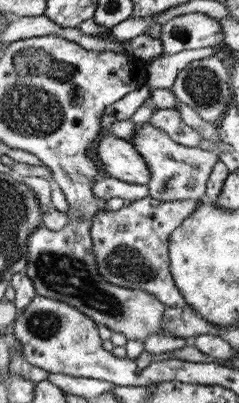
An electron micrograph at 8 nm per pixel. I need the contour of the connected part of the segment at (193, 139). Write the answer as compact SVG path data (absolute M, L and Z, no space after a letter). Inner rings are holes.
M154 107L152 115L147 124L163 130L167 136L177 144L188 147L195 147L202 140L202 136L197 134L195 130L191 130L191 126L187 126L179 117L179 112L175 109L157 109Z

